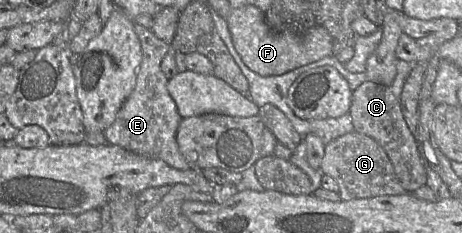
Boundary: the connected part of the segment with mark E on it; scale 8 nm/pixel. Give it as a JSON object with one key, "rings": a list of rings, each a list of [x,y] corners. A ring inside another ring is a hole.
{"rings":[[[133,23],[140,41],[142,59],[137,69],[135,87],[119,109],[115,120],[104,131],[107,142],[142,156],[161,159],[168,165],[187,170],[190,165],[179,150],[176,133],[182,117],[167,90],[168,79],[160,65],[169,49],[169,44],[156,37],[150,29]]]}

